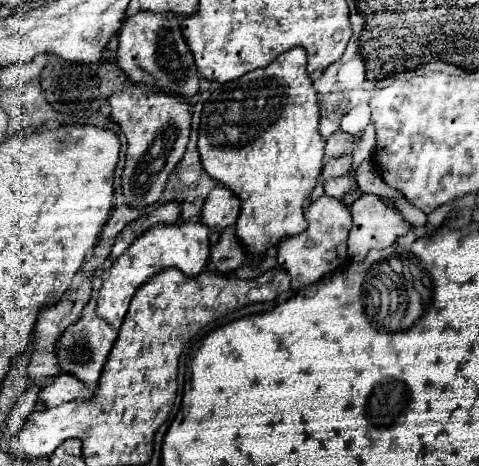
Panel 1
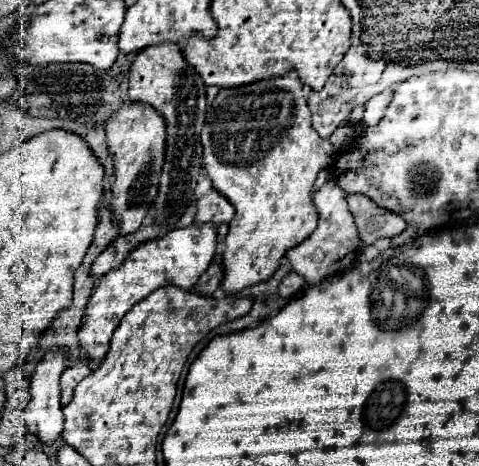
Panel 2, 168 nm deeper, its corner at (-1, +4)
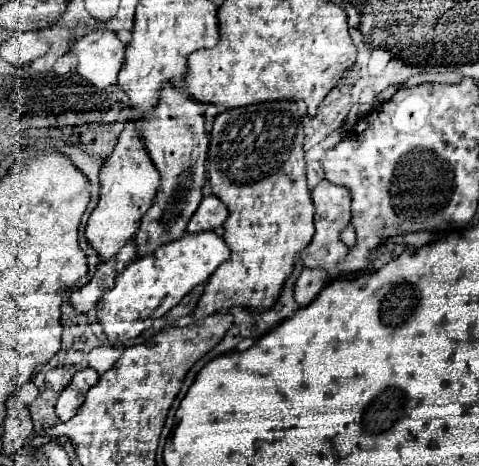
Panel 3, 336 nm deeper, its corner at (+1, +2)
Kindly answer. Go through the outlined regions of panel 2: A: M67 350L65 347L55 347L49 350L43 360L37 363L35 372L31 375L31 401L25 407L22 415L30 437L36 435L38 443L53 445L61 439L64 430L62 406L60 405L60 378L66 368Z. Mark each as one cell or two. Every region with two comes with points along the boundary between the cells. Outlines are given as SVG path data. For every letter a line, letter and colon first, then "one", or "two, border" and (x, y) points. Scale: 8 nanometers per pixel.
A: one

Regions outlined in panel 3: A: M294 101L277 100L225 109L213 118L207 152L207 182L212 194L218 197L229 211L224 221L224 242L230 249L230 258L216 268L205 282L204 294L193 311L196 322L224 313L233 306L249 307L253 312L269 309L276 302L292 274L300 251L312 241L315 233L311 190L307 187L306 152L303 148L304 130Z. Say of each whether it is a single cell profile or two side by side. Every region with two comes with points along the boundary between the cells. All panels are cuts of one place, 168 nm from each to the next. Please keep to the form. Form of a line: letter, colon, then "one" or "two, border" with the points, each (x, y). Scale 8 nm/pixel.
A: one

